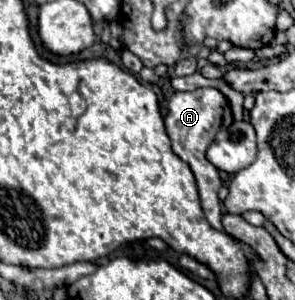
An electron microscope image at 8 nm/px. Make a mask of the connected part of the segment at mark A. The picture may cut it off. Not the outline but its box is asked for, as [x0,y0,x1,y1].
[165,87,231,229]

